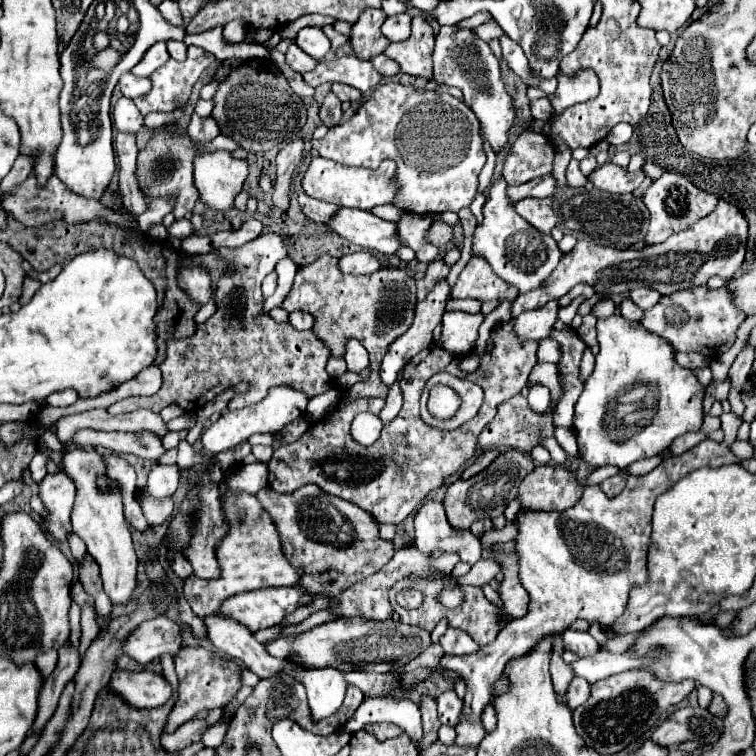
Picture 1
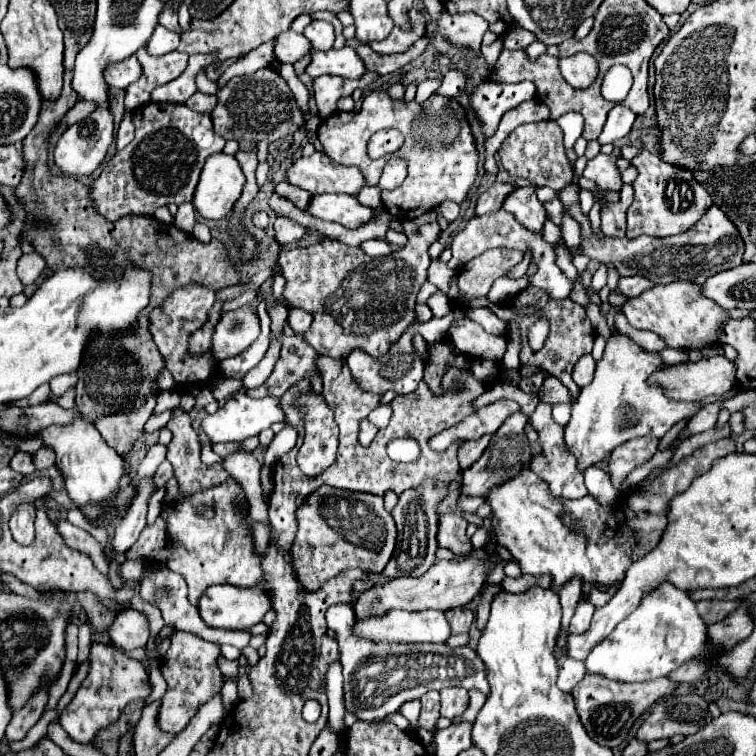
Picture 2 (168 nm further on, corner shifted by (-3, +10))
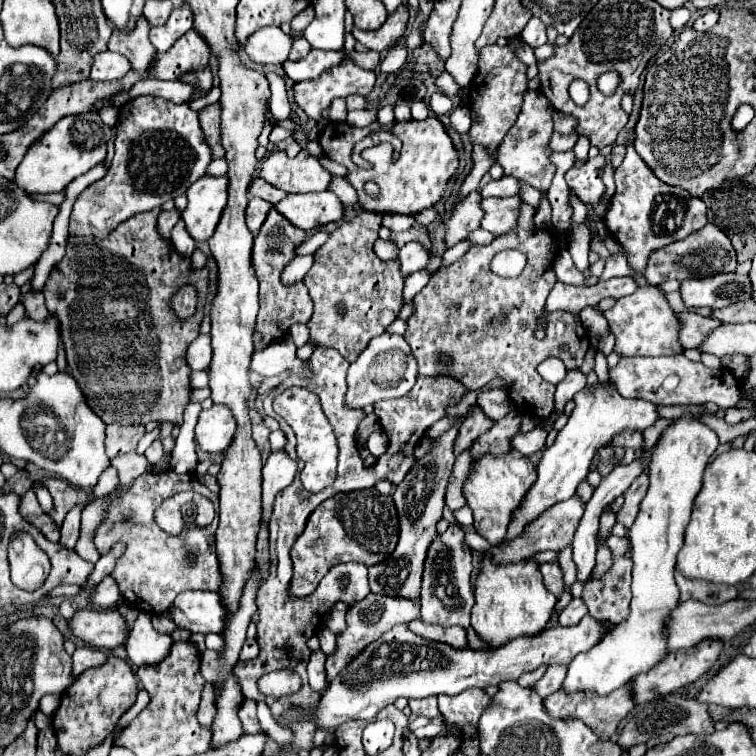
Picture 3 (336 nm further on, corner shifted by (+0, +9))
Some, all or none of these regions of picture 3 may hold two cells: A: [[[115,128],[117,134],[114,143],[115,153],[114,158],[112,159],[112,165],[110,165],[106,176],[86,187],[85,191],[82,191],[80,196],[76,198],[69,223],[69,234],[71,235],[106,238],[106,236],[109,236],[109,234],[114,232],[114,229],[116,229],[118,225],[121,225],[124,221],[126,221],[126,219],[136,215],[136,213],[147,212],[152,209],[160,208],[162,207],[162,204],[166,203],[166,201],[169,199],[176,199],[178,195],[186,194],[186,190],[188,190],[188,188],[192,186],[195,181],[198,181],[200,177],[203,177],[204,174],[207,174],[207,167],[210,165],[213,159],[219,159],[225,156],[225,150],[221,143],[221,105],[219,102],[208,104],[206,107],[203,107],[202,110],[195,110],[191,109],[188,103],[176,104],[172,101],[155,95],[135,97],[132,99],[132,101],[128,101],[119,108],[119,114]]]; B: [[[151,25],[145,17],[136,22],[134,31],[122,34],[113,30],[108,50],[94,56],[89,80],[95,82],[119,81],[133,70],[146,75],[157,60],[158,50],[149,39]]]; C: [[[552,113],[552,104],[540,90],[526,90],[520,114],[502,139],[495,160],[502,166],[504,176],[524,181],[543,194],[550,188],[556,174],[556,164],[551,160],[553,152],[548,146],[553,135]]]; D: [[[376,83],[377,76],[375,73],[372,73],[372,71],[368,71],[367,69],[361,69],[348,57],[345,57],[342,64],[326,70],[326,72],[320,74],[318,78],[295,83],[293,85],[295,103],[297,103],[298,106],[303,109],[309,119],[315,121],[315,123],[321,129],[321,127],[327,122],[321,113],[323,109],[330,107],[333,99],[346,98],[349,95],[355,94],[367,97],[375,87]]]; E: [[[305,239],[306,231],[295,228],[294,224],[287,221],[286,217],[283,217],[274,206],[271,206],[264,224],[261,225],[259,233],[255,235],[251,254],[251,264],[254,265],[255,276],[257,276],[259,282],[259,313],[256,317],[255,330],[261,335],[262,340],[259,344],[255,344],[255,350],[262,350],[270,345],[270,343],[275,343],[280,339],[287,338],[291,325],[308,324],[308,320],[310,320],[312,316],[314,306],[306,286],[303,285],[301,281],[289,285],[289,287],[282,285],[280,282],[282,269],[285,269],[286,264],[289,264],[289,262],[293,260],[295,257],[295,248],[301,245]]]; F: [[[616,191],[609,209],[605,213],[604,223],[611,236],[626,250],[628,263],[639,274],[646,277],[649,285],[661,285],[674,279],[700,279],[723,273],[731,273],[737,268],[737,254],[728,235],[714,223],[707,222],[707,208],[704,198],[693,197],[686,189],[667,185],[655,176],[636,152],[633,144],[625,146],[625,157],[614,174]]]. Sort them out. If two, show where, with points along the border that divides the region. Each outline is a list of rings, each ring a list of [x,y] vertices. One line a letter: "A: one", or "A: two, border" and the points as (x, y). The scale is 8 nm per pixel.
A: two, border (199, 110), (198, 123), (201, 126), (205, 141), (213, 158)
B: two, border (108, 50), (121, 53), (131, 64), (131, 69)
C: one
D: one
E: one
F: two, border (706, 221), (697, 231), (654, 250), (648, 256), (644, 269), (640, 272)

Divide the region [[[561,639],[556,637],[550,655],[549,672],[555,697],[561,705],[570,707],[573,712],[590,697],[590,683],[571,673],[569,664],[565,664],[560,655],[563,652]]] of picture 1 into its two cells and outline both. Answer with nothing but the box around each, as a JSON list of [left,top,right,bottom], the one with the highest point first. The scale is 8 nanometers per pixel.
[[549,637,576,706],[566,676,590,712]]

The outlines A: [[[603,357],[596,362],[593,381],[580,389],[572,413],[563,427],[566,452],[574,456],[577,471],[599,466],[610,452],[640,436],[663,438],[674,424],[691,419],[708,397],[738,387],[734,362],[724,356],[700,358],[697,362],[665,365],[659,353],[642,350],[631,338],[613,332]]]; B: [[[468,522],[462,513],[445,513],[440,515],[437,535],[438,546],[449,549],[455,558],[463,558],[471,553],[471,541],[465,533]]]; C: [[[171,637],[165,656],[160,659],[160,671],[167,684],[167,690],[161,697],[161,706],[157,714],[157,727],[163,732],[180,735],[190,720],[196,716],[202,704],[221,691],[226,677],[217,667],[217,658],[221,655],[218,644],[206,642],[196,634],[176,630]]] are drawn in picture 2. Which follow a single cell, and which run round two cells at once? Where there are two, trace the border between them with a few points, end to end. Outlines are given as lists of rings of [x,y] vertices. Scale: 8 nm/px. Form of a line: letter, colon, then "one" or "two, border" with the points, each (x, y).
A: two, border (665, 365), (657, 368), (646, 380), (658, 386), (672, 399), (696, 401), (700, 404)
B: one
C: one

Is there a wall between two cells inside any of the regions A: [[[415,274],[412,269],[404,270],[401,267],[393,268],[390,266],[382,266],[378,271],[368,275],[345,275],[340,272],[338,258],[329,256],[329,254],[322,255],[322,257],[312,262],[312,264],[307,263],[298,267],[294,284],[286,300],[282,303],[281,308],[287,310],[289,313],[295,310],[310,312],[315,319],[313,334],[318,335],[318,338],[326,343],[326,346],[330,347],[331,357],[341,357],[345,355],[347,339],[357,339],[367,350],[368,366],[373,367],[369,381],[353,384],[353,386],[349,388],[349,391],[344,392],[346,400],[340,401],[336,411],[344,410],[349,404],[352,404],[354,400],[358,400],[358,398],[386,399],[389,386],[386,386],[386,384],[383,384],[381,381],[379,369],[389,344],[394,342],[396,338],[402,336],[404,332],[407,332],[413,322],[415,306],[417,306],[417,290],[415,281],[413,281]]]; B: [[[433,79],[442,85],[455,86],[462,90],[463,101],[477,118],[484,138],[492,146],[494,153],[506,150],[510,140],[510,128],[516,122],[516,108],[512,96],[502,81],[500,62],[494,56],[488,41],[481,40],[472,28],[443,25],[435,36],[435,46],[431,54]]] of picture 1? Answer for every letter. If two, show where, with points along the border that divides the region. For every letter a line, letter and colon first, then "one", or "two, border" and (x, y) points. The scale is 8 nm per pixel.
A: one
B: one

